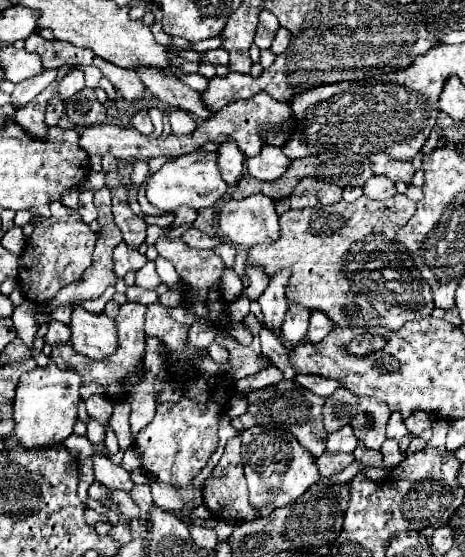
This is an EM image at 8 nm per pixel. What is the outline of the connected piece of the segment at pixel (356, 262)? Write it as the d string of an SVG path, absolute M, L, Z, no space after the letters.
M395 194L395 196L391 196L391 198L387 198L387 200L369 200L369 198L365 198L365 196L361 196L359 200L355 200L353 204L349 204L349 202L345 202L345 200L341 200L339 204L333 204L333 206L323 206L323 208L305 208L305 210L287 210L287 212L283 212L281 216L279 216L279 226L281 226L281 236L279 236L279 240L275 240L275 242L271 242L271 244L257 244L257 246L251 246L249 248L249 254L247 254L247 264L253 264L253 266L261 266L263 270L265 270L265 274L271 278L275 272L279 272L279 270L283 270L283 268L289 268L293 274L291 274L291 278L289 278L289 284L287 284L287 304L301 304L301 306L305 306L305 308L309 308L311 312L313 310L319 310L319 312L323 312L323 314L327 314L327 318L335 324L335 326L343 326L343 328L365 328L365 326L383 326L383 328L389 328L389 330L399 330L403 324L407 324L407 322L411 322L411 320L419 320L419 318L423 318L423 316L429 316L431 314L431 310L435 308L433 306L433 302L431 302L431 296L429 296L429 300L417 300L417 294L421 296L421 292L411 292L409 290L409 296L405 294L405 302L401 300L401 294L395 294L397 296L397 302L395 304L391 304L391 302L387 302L387 294L381 294L381 288L399 288L399 272L405 272L407 276L419 276L419 280L423 280L421 278L421 274L419 274L419 270L417 268L405 268L405 266L413 266L413 258L409 258L409 252L395 240L395 236L397 236L397 230L403 226L403 224L407 224L407 220L409 220L409 216L415 212L415 202L413 200L409 200L405 194Z

